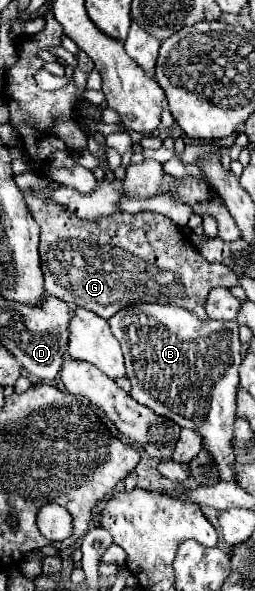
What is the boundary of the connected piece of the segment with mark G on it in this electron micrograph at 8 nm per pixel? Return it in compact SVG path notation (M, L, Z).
M24 192L26 204L34 216L34 220L40 226L40 260L42 260L42 272L44 272L44 288L56 296L66 300L68 304L92 310L94 314L102 318L110 318L118 310L138 304L138 302L162 302L180 306L192 314L196 314L200 320L208 320L204 302L212 288L216 286L238 286L238 278L230 268L224 264L210 264L204 260L198 250L192 246L186 234L168 220L166 216L154 214L154 212L140 212L140 214L120 214L114 212L112 216L102 216L96 220L82 220L74 212L70 212L66 206L36 196L34 192Z

